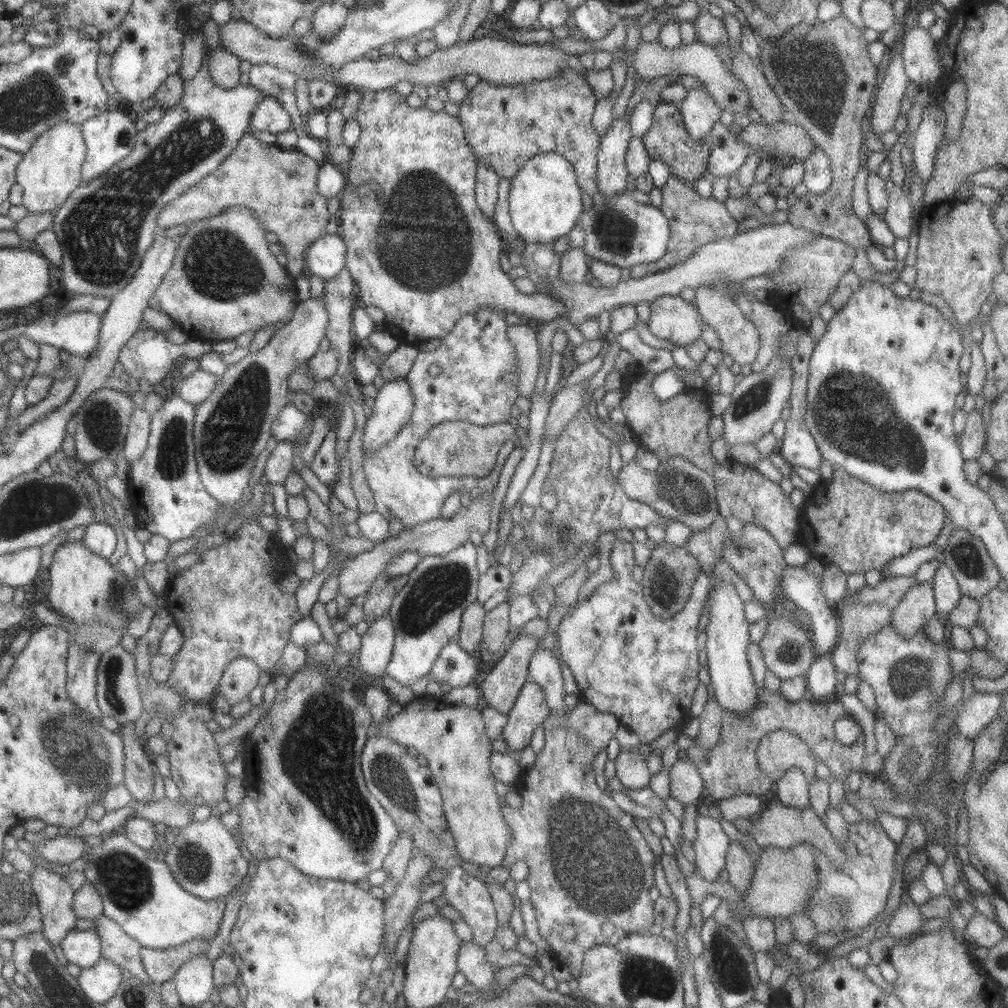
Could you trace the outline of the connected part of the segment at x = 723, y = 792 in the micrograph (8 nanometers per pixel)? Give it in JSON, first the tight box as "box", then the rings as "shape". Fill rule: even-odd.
{"box":[685,686,885,800],"shape":[[[762,686],[757,688],[757,703],[745,715],[724,712],[721,716],[720,740],[716,746],[712,749],[700,749],[700,745],[694,744],[685,751],[686,760],[697,766],[708,794],[716,800],[743,794],[760,797],[761,794],[773,790],[775,781],[761,771],[757,758],[760,739],[774,731],[786,731],[796,735],[811,748],[817,762],[826,764],[832,776],[840,781],[844,781],[850,771],[881,776],[885,759],[878,753],[872,755],[866,753],[864,734],[851,746],[843,746],[836,741],[835,722],[846,716],[848,713],[840,701],[829,699],[828,703],[823,704],[821,701],[805,697],[793,703],[782,696],[782,693],[770,692]]]}

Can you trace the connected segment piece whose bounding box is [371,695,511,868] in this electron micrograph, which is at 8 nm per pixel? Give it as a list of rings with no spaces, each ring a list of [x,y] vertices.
[[[418,696],[395,717],[372,726],[372,735],[389,736],[396,743],[414,748],[428,760],[428,766],[441,786],[445,810],[460,856],[476,866],[500,866],[511,844],[511,828],[500,812],[500,798],[494,790],[496,779],[491,771],[491,744],[480,709],[447,703],[444,698]]]

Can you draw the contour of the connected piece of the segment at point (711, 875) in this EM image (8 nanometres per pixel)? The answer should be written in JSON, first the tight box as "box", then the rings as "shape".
{"box":[695,817,732,882],"shape":[[[696,817],[695,870],[708,882],[716,881],[725,870],[725,860],[732,840],[722,829],[718,819]]]}

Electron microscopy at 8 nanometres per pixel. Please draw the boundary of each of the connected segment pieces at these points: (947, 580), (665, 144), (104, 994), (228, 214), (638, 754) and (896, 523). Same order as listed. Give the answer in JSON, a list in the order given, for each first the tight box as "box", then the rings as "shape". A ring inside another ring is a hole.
[{"box":[932,562,963,616],"shape":[[[944,562],[934,574],[932,582],[935,598],[934,611],[938,611],[942,616],[950,615],[963,596],[952,571]]]},{"box":[641,102,711,186],"shape":[[[662,102],[654,107],[652,126],[641,138],[646,147],[647,155],[651,160],[659,160],[667,164],[672,175],[692,186],[695,180],[707,176],[708,156],[711,151],[710,143],[706,140],[694,141],[690,138],[684,127],[680,109],[674,103]]]},{"box":[78,958,124,1005],"shape":[[[103,958],[93,968],[84,969],[78,980],[83,992],[98,1004],[106,1005],[120,991],[124,983],[124,970],[114,961]]]},{"box":[151,206,301,342],"shape":[[[236,206],[229,208],[218,216],[211,216],[210,218],[196,221],[188,226],[187,233],[181,238],[179,244],[179,251],[175,258],[174,268],[168,272],[168,276],[164,278],[160,288],[152,297],[151,307],[156,310],[168,313],[175,321],[178,322],[179,327],[184,329],[190,336],[191,340],[200,339],[202,341],[219,342],[225,340],[235,341],[238,336],[246,334],[246,332],[260,332],[268,326],[279,326],[279,329],[286,326],[295,315],[297,308],[300,306],[301,299],[298,297],[298,286],[296,286],[295,278],[291,276],[288,269],[280,262],[278,262],[278,255],[270,250],[270,242],[267,237],[268,231],[264,223],[255,215],[255,212],[247,206]]]},{"box":[615,750,650,790],"shape":[[[621,750],[615,759],[616,778],[626,789],[638,790],[649,786],[650,774],[644,750]]]},{"box":[796,469,947,574],"shape":[[[833,469],[832,479],[822,479],[816,486],[812,486],[811,495],[799,508],[800,541],[796,545],[805,548],[811,559],[818,559],[825,565],[836,565],[846,574],[864,574],[868,570],[880,571],[892,559],[904,556],[912,550],[932,545],[940,536],[947,518],[940,502],[918,491],[880,492],[868,483],[846,475],[842,469]]]}]

